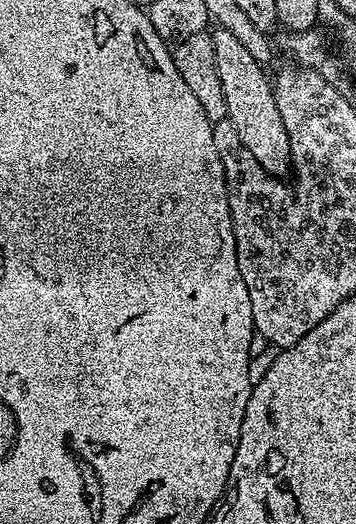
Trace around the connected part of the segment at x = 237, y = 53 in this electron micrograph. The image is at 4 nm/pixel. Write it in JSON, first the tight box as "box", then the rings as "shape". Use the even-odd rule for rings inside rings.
{"box":[211,27,292,177],"shape":[[[216,27],[211,32],[213,38],[213,54],[217,58],[217,78],[221,78],[221,90],[225,94],[227,119],[233,122],[237,130],[237,138],[261,162],[261,166],[271,176],[286,177],[292,171],[291,143],[285,130],[285,122],[281,122],[281,110],[277,110],[277,98],[273,80],[266,76],[264,65],[257,62],[244,44],[236,39],[236,35],[228,30]]]}

